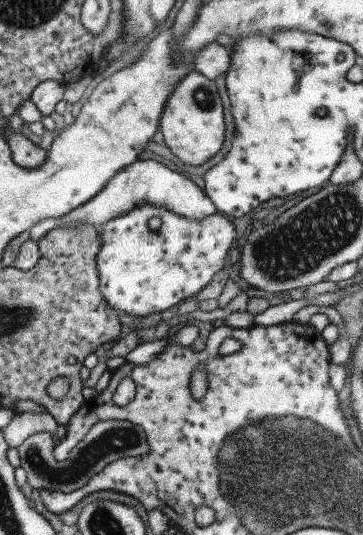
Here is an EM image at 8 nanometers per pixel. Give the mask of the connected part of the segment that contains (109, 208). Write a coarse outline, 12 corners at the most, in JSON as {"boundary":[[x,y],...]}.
{"boundary":[[156,158],[118,173],[91,201],[33,226],[105,226],[150,203],[191,220],[217,213],[191,178]]}

